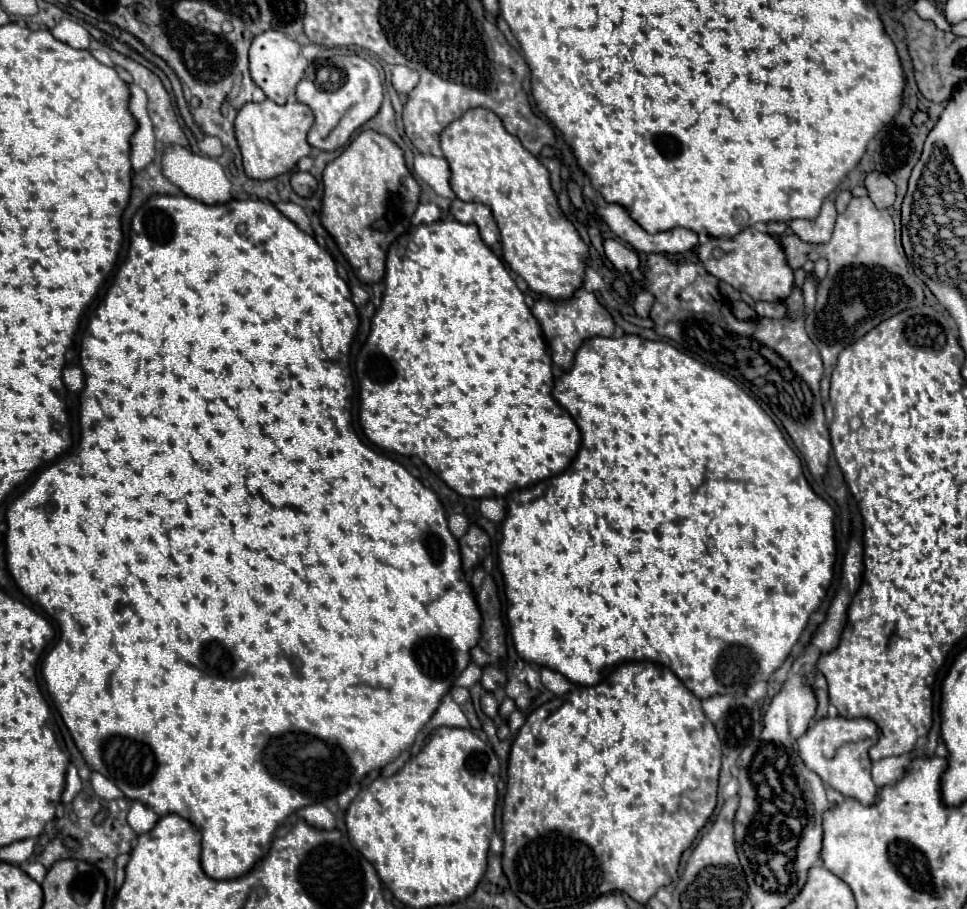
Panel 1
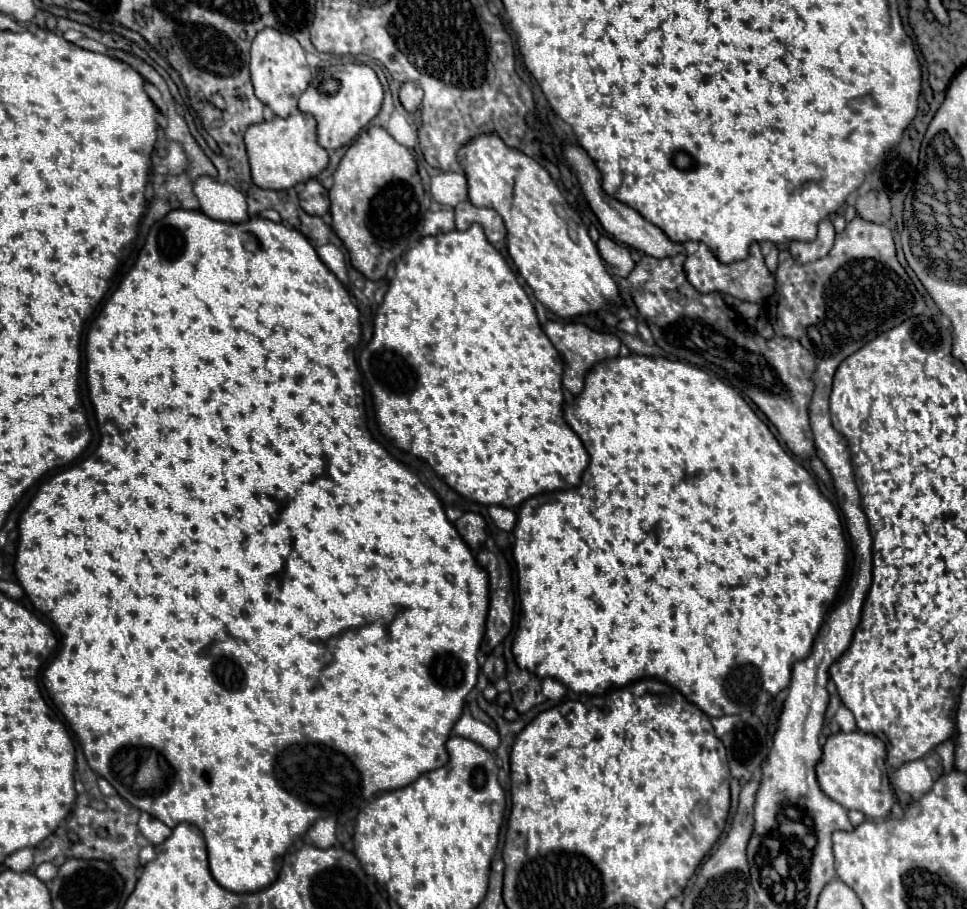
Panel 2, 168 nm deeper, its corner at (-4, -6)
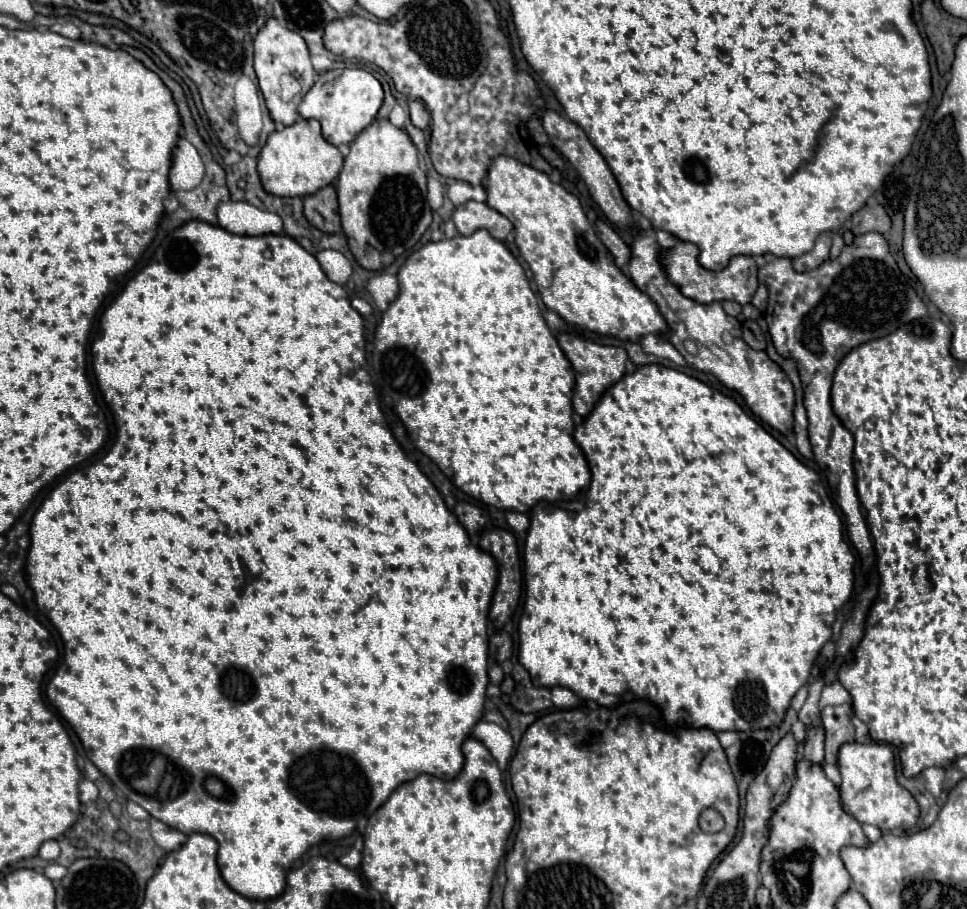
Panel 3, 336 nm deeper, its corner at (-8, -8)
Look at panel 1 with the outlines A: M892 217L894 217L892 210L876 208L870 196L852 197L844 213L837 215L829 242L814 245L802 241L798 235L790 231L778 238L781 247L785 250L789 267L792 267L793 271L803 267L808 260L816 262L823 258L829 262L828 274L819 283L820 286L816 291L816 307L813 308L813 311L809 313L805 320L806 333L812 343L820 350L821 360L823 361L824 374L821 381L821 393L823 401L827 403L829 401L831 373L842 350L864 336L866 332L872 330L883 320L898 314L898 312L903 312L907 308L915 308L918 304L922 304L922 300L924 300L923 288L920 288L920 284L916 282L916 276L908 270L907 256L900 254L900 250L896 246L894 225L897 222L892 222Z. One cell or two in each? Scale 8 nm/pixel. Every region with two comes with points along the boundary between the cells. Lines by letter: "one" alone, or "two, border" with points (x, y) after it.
A: one

